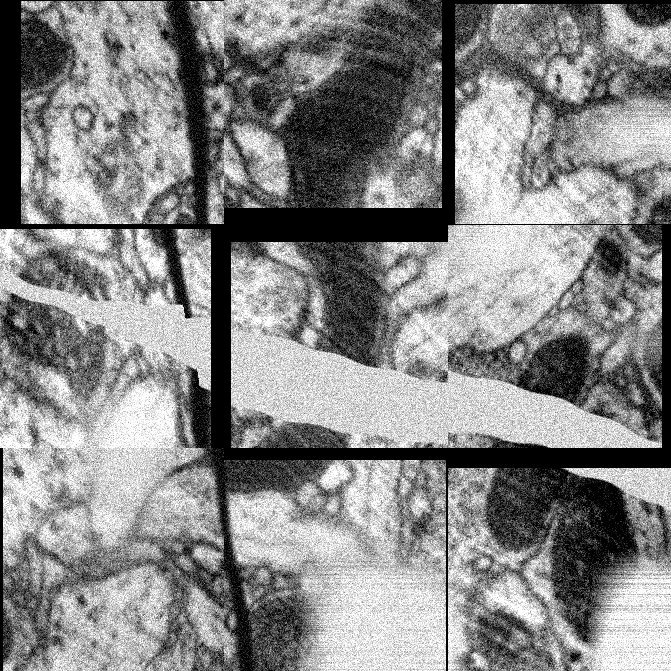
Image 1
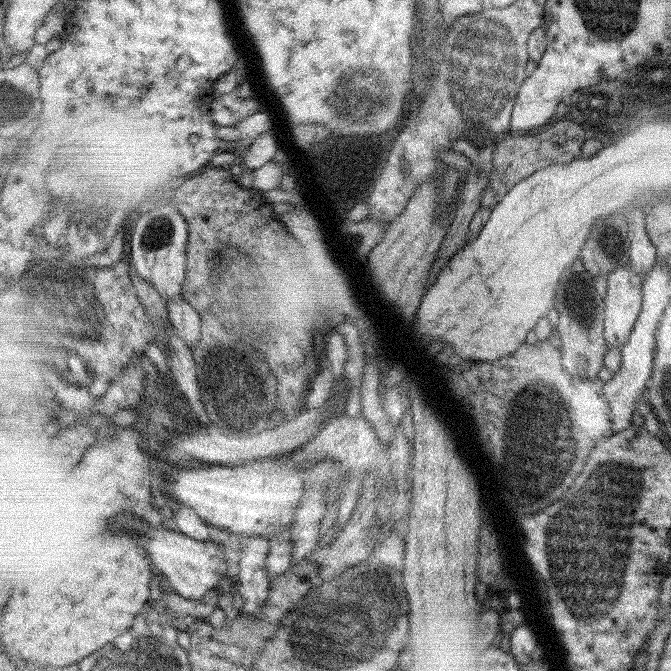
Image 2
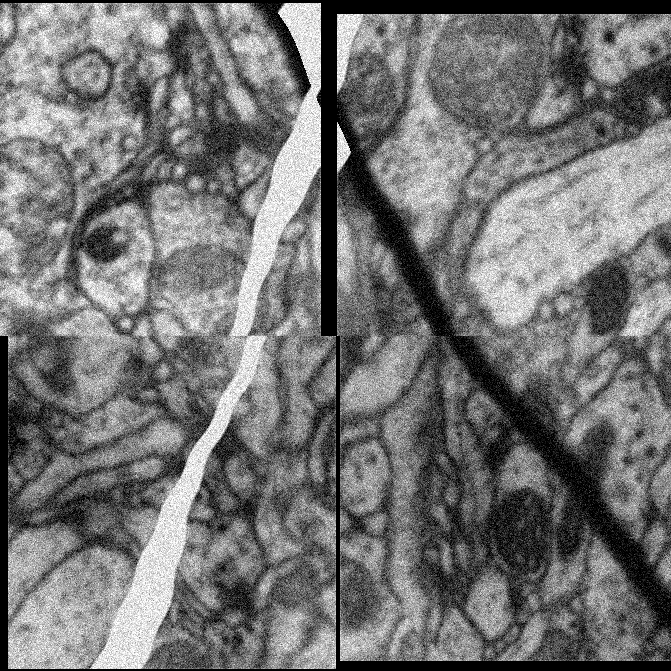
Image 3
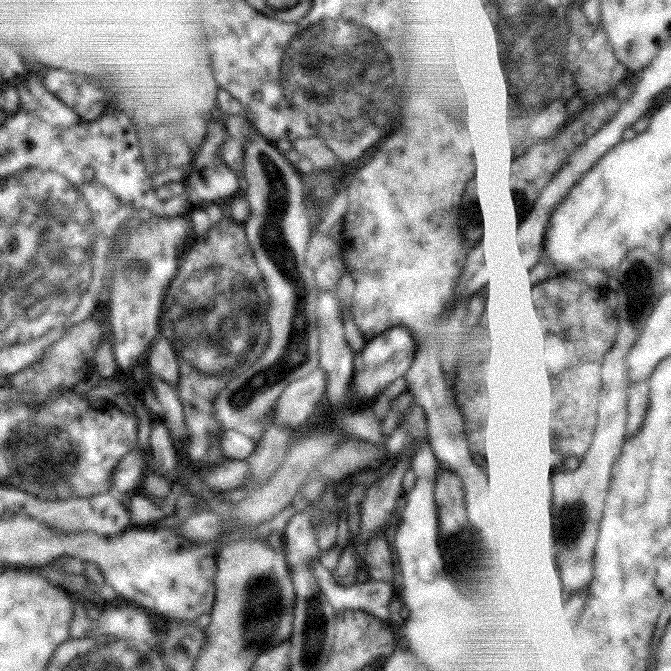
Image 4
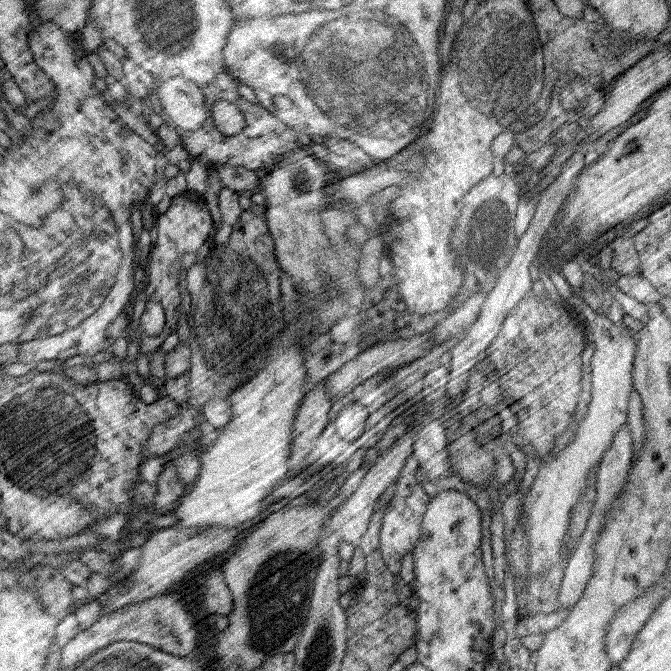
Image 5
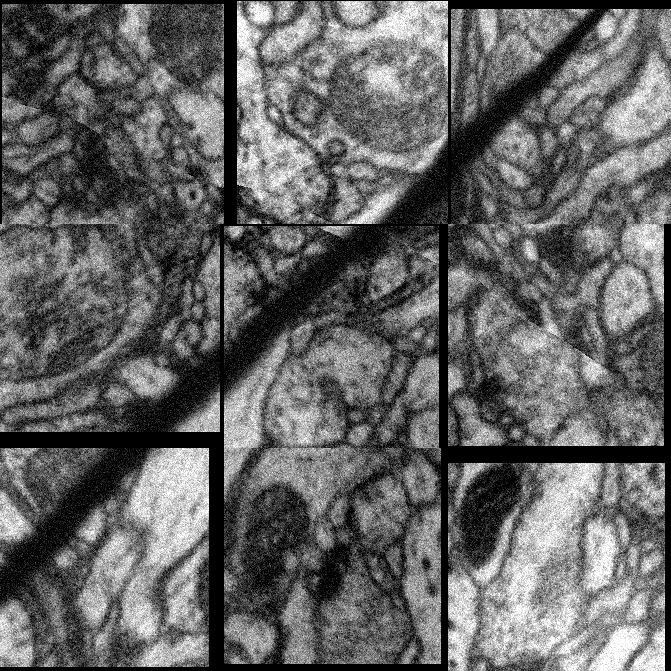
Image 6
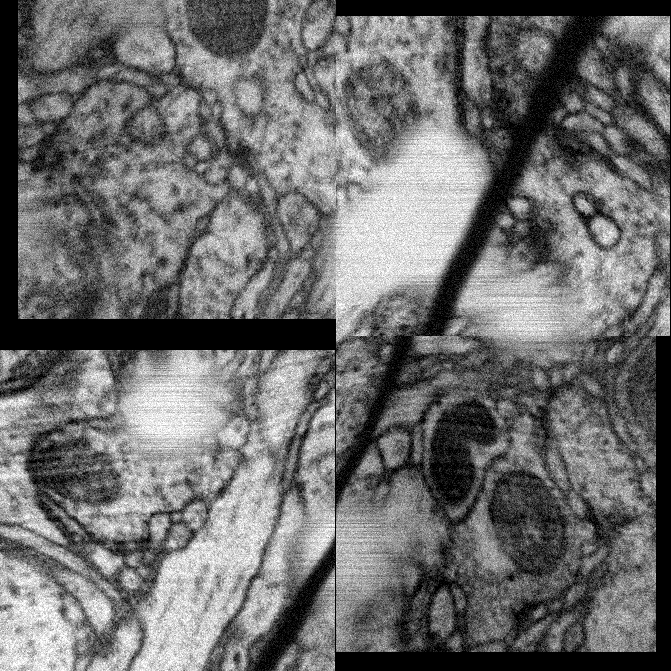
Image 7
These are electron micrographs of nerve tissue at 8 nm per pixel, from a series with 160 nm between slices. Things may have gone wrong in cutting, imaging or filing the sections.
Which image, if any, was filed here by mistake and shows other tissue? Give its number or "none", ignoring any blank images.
none

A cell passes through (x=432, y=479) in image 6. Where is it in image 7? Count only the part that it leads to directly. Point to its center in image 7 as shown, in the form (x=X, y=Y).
(x=396, y=446)

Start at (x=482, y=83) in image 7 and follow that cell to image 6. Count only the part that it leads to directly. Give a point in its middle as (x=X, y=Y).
(x=488, y=22)

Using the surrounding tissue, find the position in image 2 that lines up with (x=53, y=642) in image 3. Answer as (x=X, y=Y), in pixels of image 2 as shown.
(x=36, y=638)

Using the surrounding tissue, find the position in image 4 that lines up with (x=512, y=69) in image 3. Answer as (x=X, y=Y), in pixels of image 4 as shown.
(x=535, y=58)

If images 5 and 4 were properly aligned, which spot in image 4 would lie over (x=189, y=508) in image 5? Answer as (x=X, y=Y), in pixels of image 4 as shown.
(x=174, y=502)

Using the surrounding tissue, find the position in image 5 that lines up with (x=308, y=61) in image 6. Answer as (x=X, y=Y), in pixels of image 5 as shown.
(x=286, y=42)

